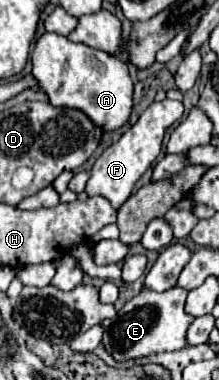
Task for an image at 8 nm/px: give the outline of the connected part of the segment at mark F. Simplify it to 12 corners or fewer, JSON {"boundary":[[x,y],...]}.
{"boundary":[[180,101],[152,103],[96,159],[86,193],[118,209],[162,151]]}

